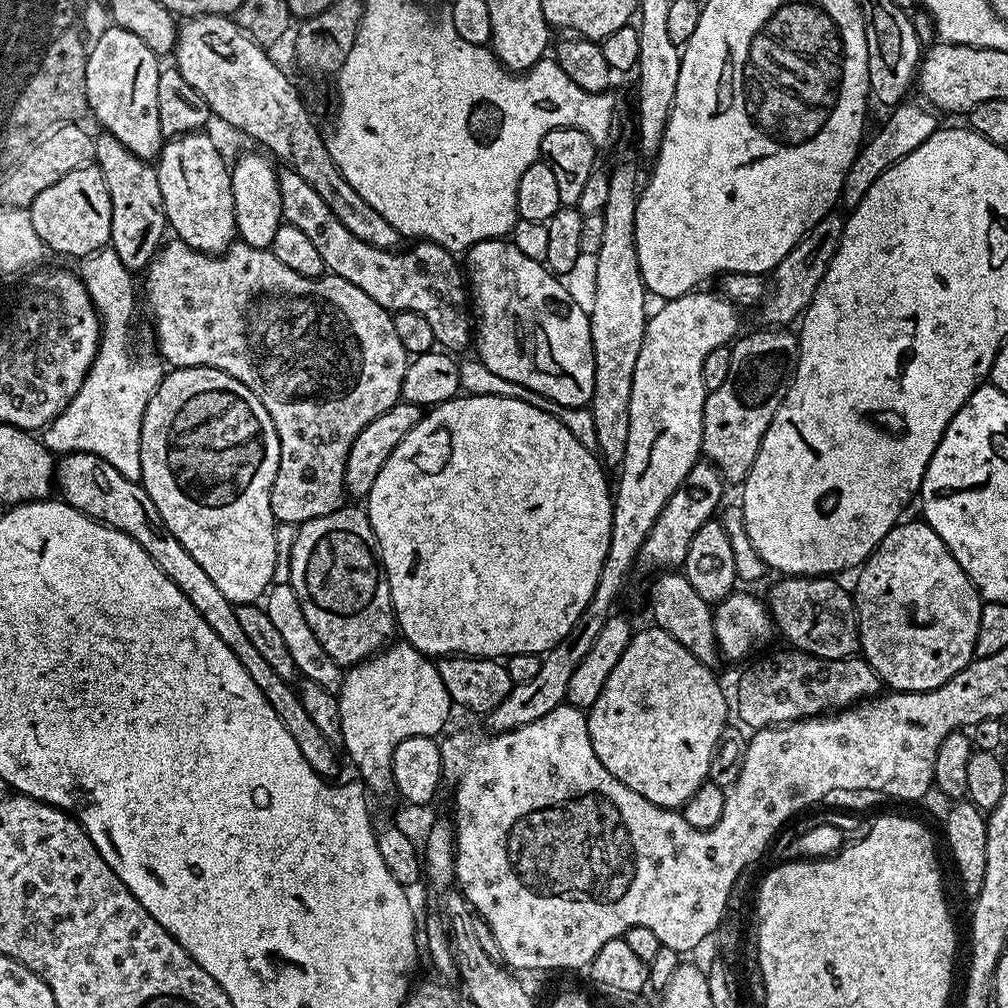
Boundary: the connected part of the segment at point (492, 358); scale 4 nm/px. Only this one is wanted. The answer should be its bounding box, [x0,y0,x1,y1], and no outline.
[466,239,594,408]

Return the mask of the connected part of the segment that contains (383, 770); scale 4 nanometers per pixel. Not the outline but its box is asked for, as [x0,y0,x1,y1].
[339,642,454,794]

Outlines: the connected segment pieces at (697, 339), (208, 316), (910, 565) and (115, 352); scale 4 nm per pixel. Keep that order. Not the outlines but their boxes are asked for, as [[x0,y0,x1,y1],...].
[[486,290,740,733],[142,238,410,526],[854,519,982,692],[42,246,161,481]]

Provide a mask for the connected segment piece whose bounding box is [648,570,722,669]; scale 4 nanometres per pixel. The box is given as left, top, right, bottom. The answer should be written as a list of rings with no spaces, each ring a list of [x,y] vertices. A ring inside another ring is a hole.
[[[664,570],[652,584],[652,593],[648,596],[648,604],[652,607],[651,623],[657,628],[666,630],[670,638],[682,642],[698,662],[702,662],[707,668],[715,669],[716,663],[721,663],[720,648],[716,644],[716,631],[714,630],[713,605],[707,604],[690,586],[690,582],[679,571]]]

